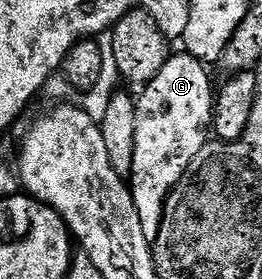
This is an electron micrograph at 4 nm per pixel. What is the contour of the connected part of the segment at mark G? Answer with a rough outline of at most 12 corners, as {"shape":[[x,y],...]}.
{"shape":[[171,55],[137,97],[133,163],[158,200],[208,143],[209,70]]}

